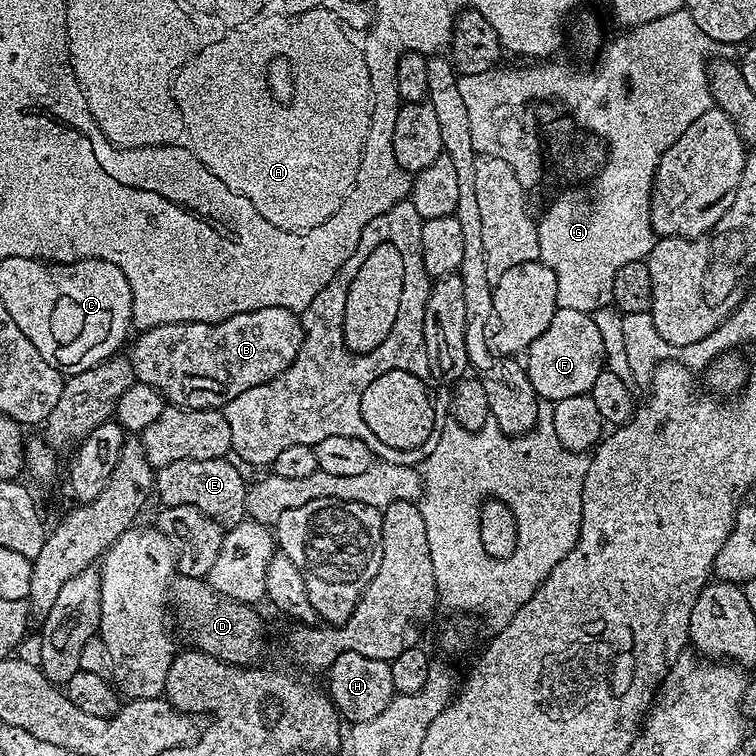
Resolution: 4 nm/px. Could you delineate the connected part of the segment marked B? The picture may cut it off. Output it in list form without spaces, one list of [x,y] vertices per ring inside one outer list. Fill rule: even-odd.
[[[270,306],[250,310],[246,314],[234,314],[217,324],[206,322],[186,322],[185,324],[167,324],[143,329],[136,341],[133,339],[130,359],[132,367],[142,371],[139,383],[150,386],[160,393],[169,405],[178,408],[215,408],[223,409],[242,390],[250,390],[250,386],[258,386],[273,380],[292,365],[304,340],[304,325],[301,317],[288,308]]]

